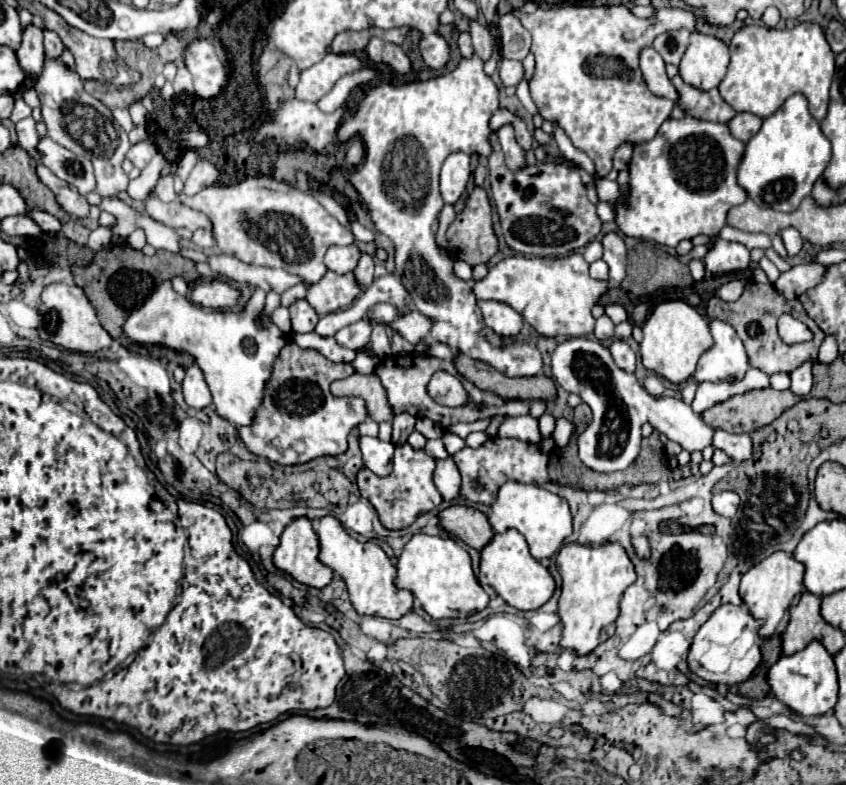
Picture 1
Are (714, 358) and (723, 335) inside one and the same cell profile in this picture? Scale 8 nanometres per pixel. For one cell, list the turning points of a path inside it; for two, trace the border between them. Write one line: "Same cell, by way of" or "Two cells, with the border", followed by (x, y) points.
Same cell, by way of (727, 350)

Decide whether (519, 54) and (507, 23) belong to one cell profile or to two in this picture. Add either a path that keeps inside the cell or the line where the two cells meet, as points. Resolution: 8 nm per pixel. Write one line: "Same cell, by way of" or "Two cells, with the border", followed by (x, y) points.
Same cell, by way of (507, 52)

